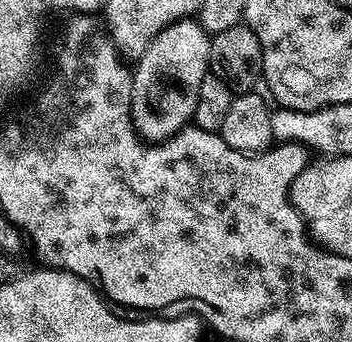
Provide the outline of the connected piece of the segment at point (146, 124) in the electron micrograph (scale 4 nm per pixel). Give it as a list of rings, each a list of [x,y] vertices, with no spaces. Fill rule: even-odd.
[[[199,20],[176,21],[159,31],[159,35],[151,39],[151,47],[147,47],[147,51],[136,58],[132,70],[131,115],[133,126],[144,140],[150,143],[163,142],[192,122],[195,102],[199,99],[199,86],[211,73],[210,38]]]

